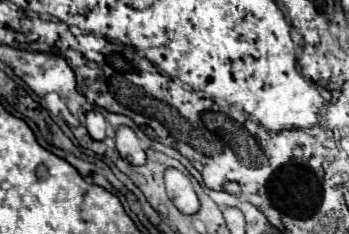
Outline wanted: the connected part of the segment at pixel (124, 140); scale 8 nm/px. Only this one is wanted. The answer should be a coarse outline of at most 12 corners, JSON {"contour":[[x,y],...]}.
{"contour":[[127,126],[117,128],[115,146],[125,162],[145,164],[139,138]]}

